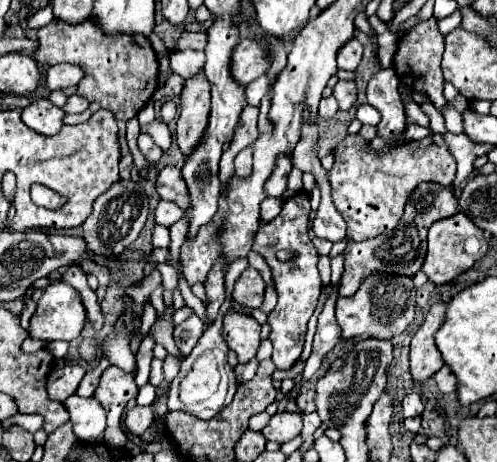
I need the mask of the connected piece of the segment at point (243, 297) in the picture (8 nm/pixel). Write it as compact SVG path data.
M246 268L234 284L232 298L248 308L260 308L264 296L264 280L254 268Z

